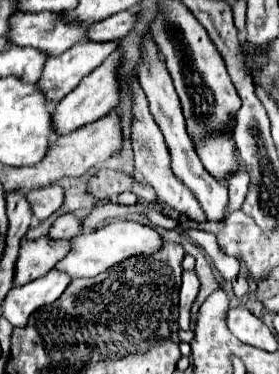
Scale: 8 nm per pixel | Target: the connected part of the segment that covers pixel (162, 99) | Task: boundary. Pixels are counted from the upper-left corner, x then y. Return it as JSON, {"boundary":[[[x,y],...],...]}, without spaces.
{"boundary":[[[146,37],[146,41],[144,41],[144,59],[142,59],[142,65],[140,65],[138,73],[140,73],[140,85],[142,85],[142,89],[148,97],[148,103],[150,103],[150,113],[152,113],[154,121],[158,123],[158,127],[160,127],[164,139],[166,139],[166,147],[168,147],[170,159],[172,159],[170,167],[172,167],[174,175],[194,193],[202,211],[206,213],[206,219],[208,221],[220,221],[222,213],[224,213],[224,207],[228,203],[228,189],[224,185],[218,185],[218,181],[214,181],[214,177],[210,177],[210,173],[206,173],[206,169],[202,169],[202,163],[198,161],[192,139],[186,133],[184,115],[182,115],[182,109],[180,109],[178,95],[174,91],[170,73],[168,73],[166,65],[162,61],[158,61],[158,51],[156,51],[156,45],[150,37]]]}

